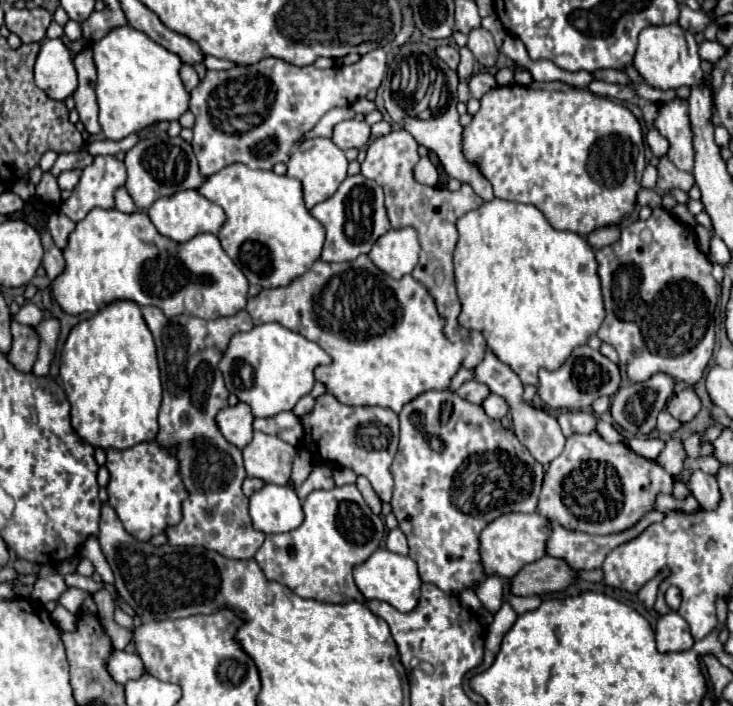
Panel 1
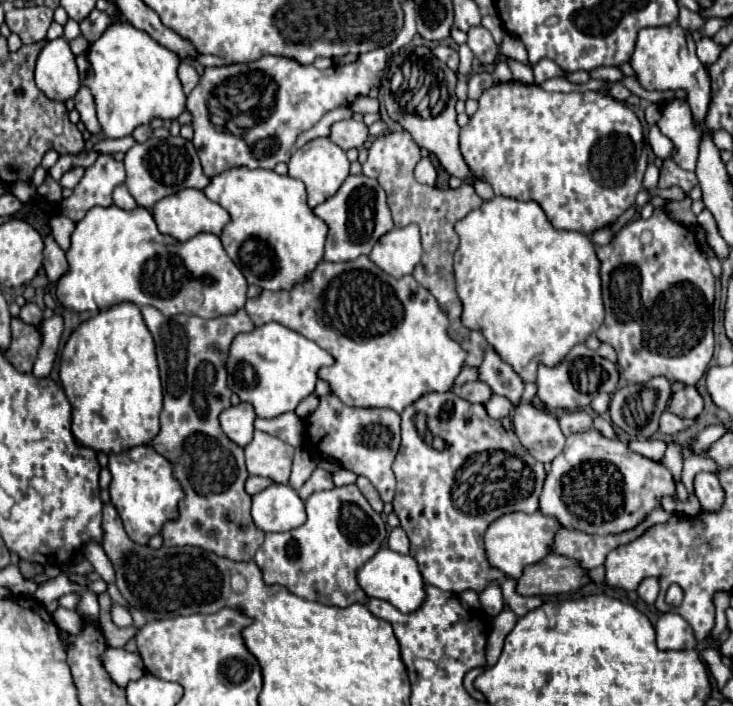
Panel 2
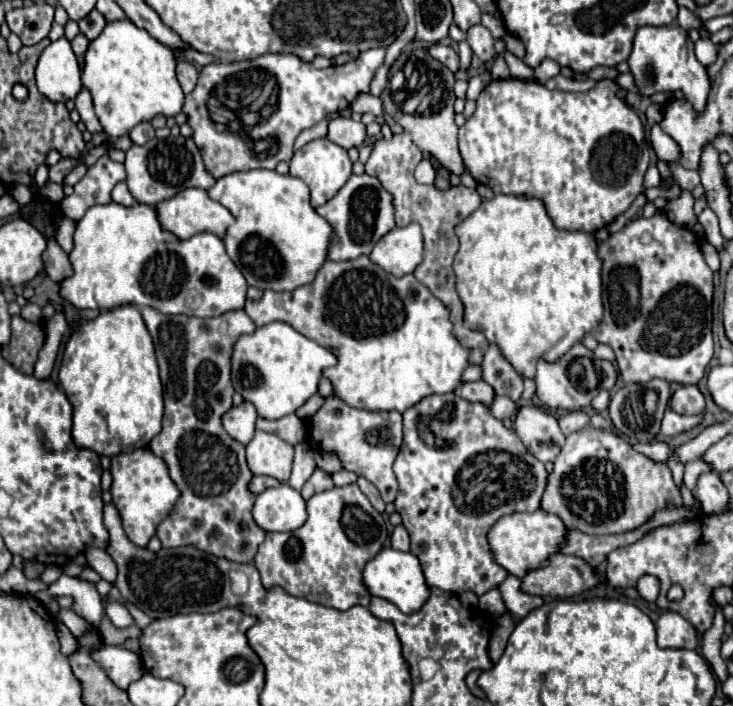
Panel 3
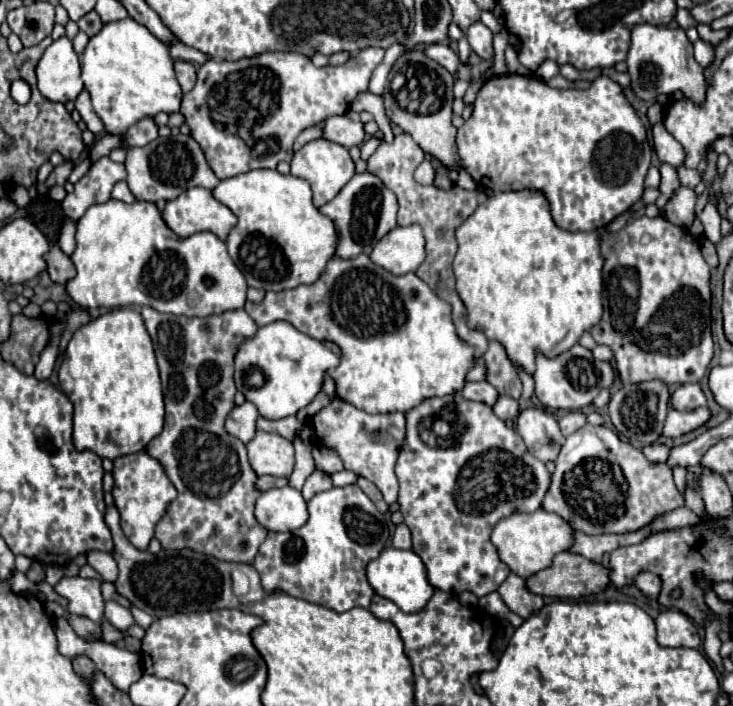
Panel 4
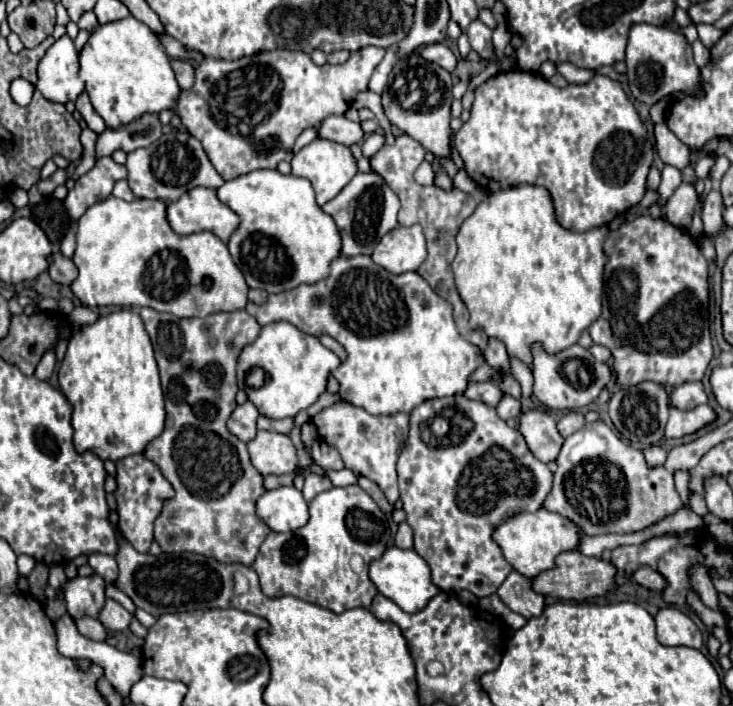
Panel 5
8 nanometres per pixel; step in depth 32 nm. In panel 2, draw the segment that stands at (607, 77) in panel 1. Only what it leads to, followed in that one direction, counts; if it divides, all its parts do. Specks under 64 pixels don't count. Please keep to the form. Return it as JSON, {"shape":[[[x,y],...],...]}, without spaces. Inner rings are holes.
{"shape":[[[598,68],[592,72],[592,78],[598,78],[598,80],[604,80],[604,82],[622,82],[624,80],[624,74],[622,70],[618,68]]]}

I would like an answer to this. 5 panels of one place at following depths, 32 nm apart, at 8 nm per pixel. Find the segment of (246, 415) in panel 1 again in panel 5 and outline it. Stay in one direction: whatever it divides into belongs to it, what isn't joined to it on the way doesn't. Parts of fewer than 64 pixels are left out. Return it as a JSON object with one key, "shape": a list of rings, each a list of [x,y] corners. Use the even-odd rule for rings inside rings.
{"shape":[[[244,402],[230,414],[226,426],[236,438],[240,438],[242,442],[250,442],[256,436],[256,418],[256,406],[252,402]]]}

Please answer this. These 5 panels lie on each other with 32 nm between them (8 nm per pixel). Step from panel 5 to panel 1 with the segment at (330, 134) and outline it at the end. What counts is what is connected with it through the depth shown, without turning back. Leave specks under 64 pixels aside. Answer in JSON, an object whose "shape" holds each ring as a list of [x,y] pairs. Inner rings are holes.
{"shape":[[[346,120],[336,124],[334,128],[334,136],[332,142],[342,148],[362,148],[366,146],[370,140],[370,124],[366,124],[364,120]]]}

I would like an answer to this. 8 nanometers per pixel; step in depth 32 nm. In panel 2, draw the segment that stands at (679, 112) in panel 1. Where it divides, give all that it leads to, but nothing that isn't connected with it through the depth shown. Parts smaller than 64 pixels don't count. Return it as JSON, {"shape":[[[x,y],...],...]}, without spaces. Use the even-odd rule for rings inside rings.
{"shape":[[[674,98],[662,106],[662,116],[656,122],[660,132],[668,136],[676,148],[672,152],[672,160],[684,168],[694,170],[696,168],[696,156],[698,156],[698,142],[700,142],[700,128],[692,122],[690,106],[686,100]]]}

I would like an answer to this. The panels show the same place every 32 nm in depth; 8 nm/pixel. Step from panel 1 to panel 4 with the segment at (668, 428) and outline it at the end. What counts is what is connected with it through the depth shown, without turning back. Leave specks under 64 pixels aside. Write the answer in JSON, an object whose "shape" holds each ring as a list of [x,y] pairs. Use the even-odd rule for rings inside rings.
{"shape":[[[706,406],[698,408],[696,412],[678,412],[678,410],[670,408],[662,434],[668,436],[668,438],[678,438],[678,436],[692,432],[694,428],[702,426],[708,420],[708,416],[710,416],[710,412],[708,412]]]}

